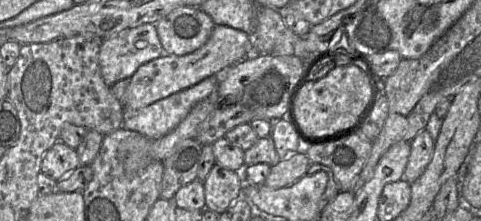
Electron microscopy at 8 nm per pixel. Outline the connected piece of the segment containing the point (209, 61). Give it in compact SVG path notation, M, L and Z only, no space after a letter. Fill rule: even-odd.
M215 25L207 42L196 51L182 56L164 54L142 64L135 71L130 77L124 95L124 118L125 113L135 113L158 100L192 87L210 76L218 75L220 79L224 72L251 52L252 41L247 33L229 26Z

